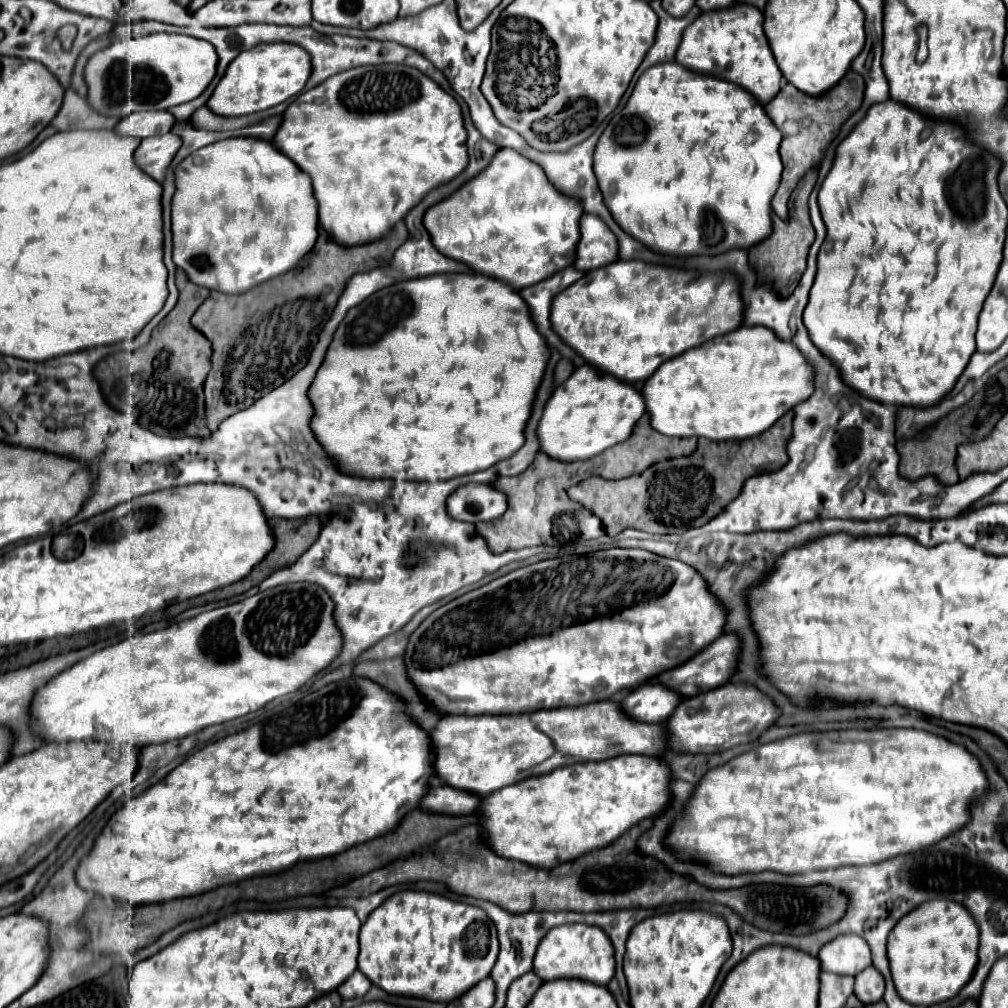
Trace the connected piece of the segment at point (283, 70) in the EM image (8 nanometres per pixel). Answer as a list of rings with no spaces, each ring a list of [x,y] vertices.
[[[262,43],[242,51],[234,63],[226,69],[226,75],[216,85],[208,107],[224,117],[240,117],[274,107],[294,95],[298,95],[312,73],[310,55],[306,49],[294,43]]]

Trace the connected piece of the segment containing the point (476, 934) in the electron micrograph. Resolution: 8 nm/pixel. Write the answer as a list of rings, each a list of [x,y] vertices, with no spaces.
[[[400,891],[386,903],[374,909],[360,929],[360,955],[358,969],[380,989],[390,995],[406,995],[428,1001],[450,1003],[462,997],[478,981],[486,979],[498,957],[496,927],[490,917],[466,903],[458,903],[440,895],[422,891]]]

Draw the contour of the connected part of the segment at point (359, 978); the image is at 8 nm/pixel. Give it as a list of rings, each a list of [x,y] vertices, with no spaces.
[[[354,971],[354,973],[338,987],[338,993],[342,995],[342,999],[354,999],[354,997],[364,997],[370,987],[372,987],[372,983],[370,983],[360,971]]]

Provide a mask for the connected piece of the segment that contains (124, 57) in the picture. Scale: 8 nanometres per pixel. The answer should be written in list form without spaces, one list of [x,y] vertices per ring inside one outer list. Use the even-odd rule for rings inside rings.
[[[152,33],[114,41],[92,55],[86,65],[88,101],[94,111],[120,119],[134,111],[170,109],[200,97],[216,75],[216,63],[218,55],[214,47],[188,35]]]

